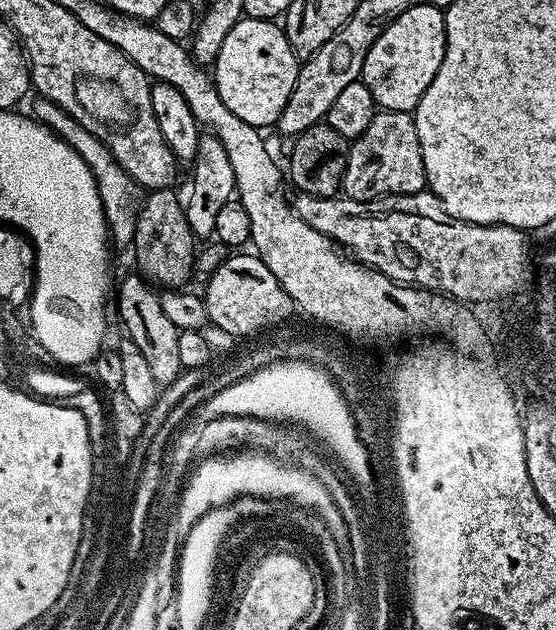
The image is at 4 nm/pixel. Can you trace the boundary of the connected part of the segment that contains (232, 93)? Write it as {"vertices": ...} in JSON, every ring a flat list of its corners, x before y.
{"vertices":[[241,18,226,34,225,40,218,50,214,63,214,85,226,110,236,114,242,122,264,130,267,124,275,125,280,119,282,110,290,98,298,71,298,57,288,45,284,37,283,27,268,18]]}

